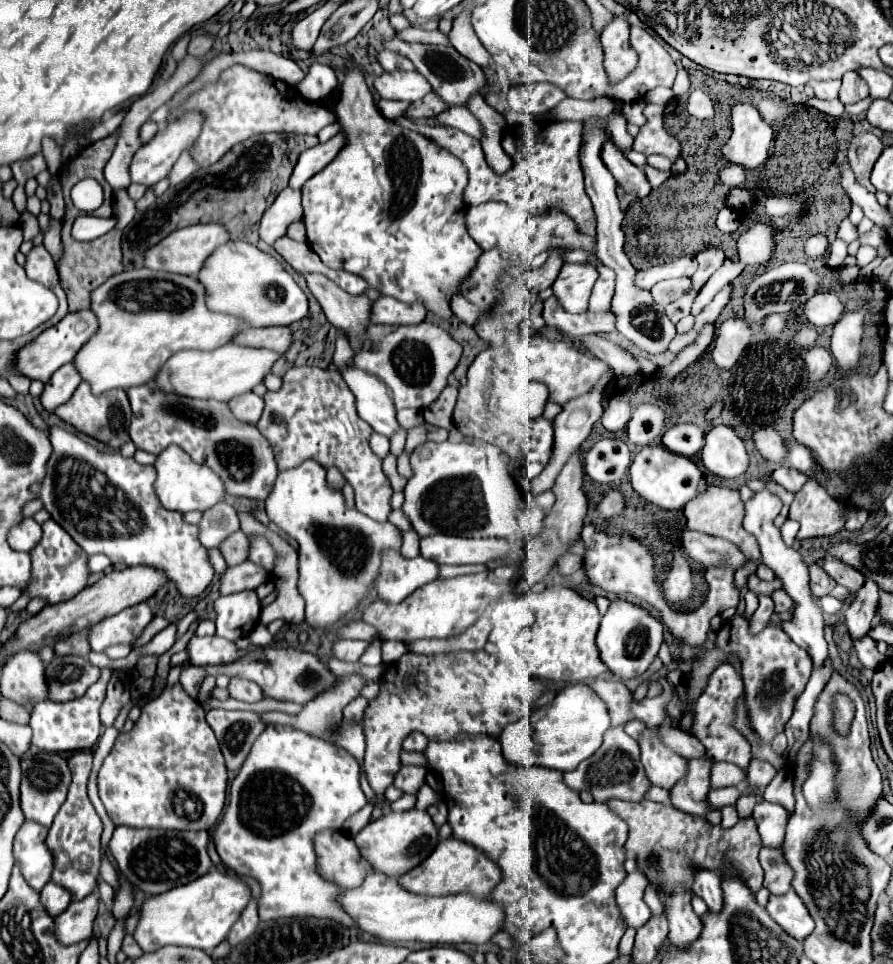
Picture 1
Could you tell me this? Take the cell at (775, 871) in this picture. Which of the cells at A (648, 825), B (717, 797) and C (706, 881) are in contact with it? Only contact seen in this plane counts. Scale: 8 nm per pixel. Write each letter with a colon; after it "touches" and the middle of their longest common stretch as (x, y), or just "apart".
A: touches (761, 866)
B: apart
C: apart

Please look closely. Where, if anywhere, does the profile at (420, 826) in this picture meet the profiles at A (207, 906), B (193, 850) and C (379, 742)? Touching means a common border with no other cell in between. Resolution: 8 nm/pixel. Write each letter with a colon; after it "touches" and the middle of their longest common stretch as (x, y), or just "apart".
A: apart
B: apart
C: apart

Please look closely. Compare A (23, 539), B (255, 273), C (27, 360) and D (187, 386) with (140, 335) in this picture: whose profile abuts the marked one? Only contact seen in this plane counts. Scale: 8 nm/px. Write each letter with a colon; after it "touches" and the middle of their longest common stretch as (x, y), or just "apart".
A: apart
B: touches (218, 311)
C: touches (92, 335)
D: touches (189, 349)

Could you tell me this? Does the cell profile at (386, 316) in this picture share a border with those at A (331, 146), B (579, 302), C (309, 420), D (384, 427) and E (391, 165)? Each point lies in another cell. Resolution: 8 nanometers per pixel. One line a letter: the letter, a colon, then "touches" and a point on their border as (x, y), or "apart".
A: apart
B: apart
C: apart
D: apart
E: touches (406, 301)

